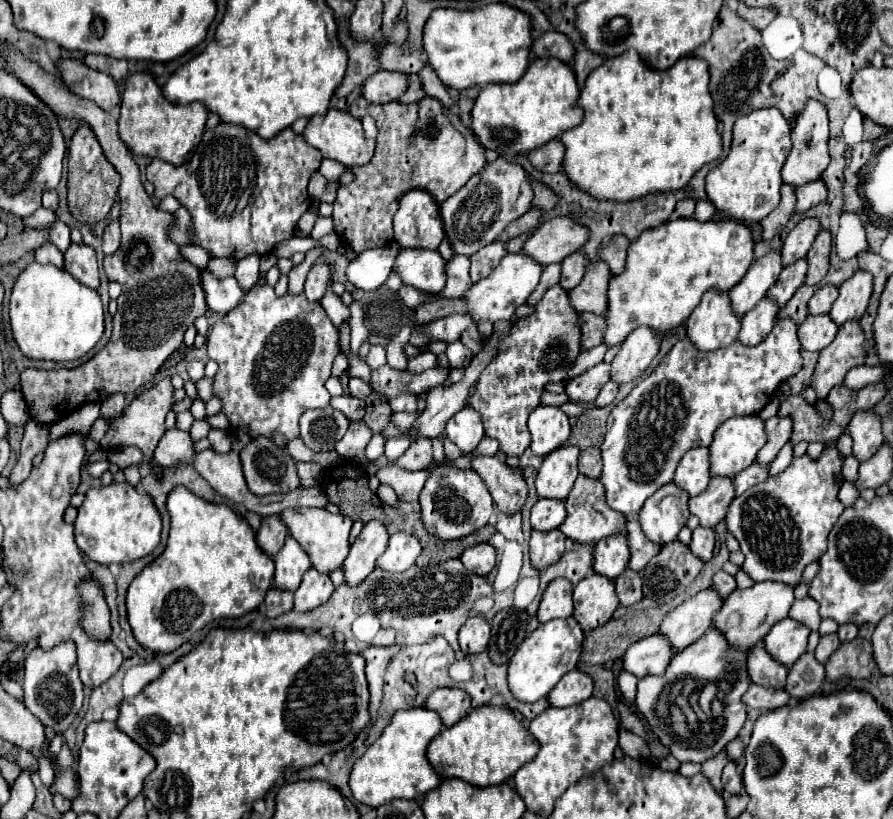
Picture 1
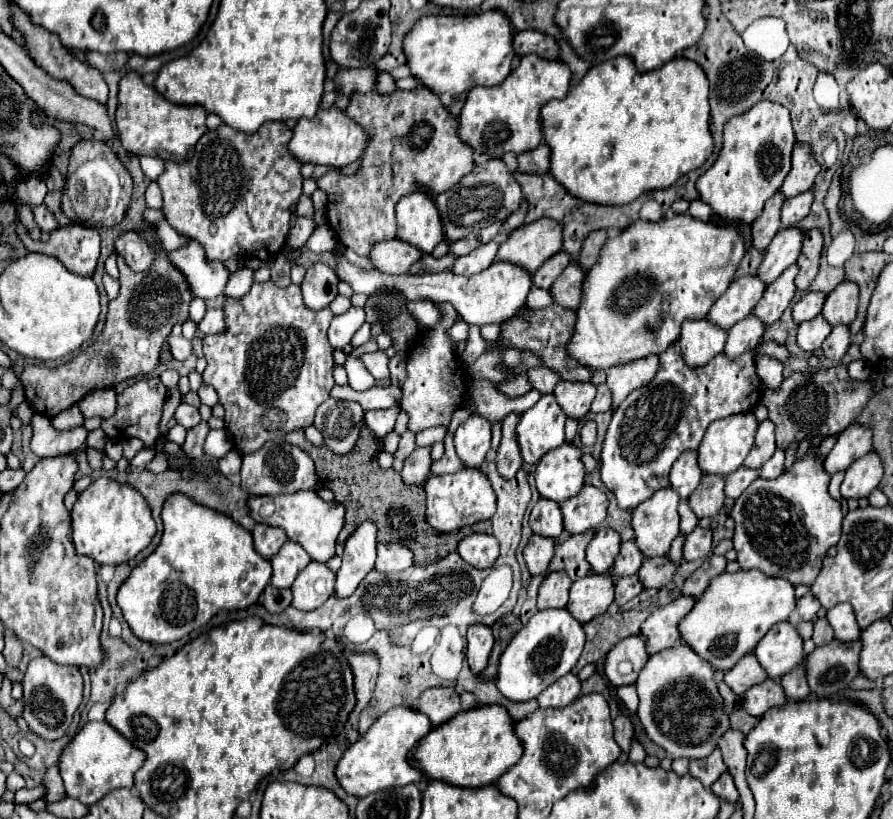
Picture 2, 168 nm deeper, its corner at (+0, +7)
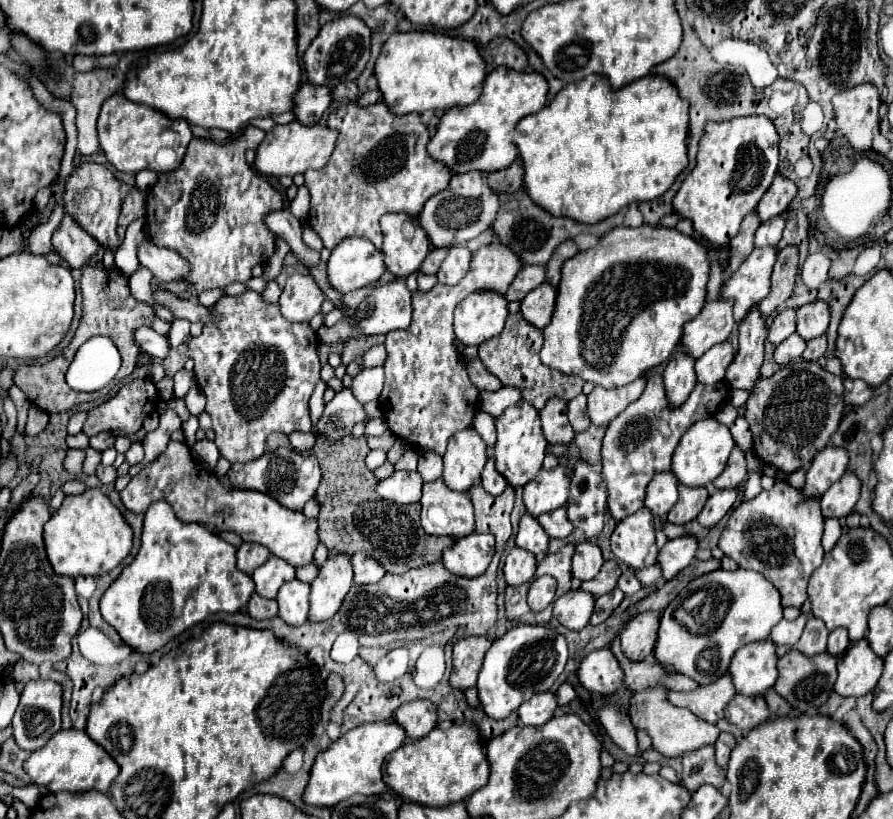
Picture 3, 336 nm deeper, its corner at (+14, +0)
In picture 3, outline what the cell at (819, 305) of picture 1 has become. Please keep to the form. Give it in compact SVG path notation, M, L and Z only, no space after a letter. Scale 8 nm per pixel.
M784 310L784 312L780 312L780 314L774 318L774 322L770 324L766 340L768 340L770 344L778 346L780 342L784 342L784 340L786 340L790 334L794 334L794 332L796 332L796 328L794 328L794 310Z

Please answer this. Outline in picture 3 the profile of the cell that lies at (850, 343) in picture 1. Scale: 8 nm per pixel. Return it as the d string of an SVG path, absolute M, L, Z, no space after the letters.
M818 336L810 342L806 342L806 350L804 350L802 358L804 360L818 360L824 356L824 352L826 352L826 336Z

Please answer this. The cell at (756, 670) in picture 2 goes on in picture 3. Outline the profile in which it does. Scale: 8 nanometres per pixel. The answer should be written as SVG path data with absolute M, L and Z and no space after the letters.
M724 674L716 682L708 686L698 686L694 692L668 692L666 700L674 706L690 708L696 716L706 722L718 722L724 718L724 708L734 696L734 684L730 682L730 674Z

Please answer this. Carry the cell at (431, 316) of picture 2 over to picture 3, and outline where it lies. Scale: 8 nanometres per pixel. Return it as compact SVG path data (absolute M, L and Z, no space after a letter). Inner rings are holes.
M396 278L388 284L378 284L362 302L360 306L354 310L354 314L344 314L340 322L336 322L332 328L322 326L318 330L318 338L320 342L334 346L334 344L346 344L354 338L360 336L372 336L372 334L388 334L390 330L404 330L410 326L412 320L412 292L408 290L406 282L402 278ZM356 330L360 330L360 334L356 334Z

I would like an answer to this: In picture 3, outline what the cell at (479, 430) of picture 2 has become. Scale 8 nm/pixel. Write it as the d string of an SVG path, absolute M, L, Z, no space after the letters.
M468 428L454 434L450 448L444 456L444 482L450 490L468 492L478 480L486 466L488 452L486 442L476 430Z

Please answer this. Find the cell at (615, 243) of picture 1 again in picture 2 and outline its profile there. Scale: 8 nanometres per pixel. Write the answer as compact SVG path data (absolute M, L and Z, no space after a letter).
M604 229L588 235L588 239L582 245L582 253L580 253L580 265L582 265L584 271L592 269L598 263L600 251L602 251L602 247L604 247L606 241L608 241L608 235L606 235Z

